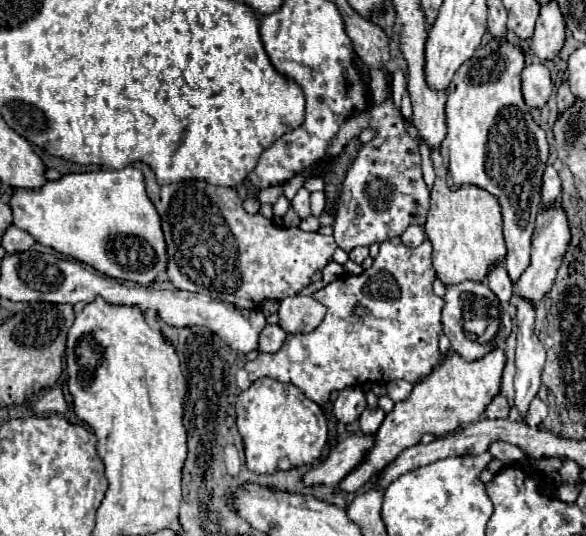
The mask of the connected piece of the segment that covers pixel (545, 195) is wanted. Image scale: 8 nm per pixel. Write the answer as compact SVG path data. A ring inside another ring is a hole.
M546 166L544 172L544 182L542 182L542 208L544 206L552 206L552 202L556 202L556 198L560 196L560 176L552 166Z

